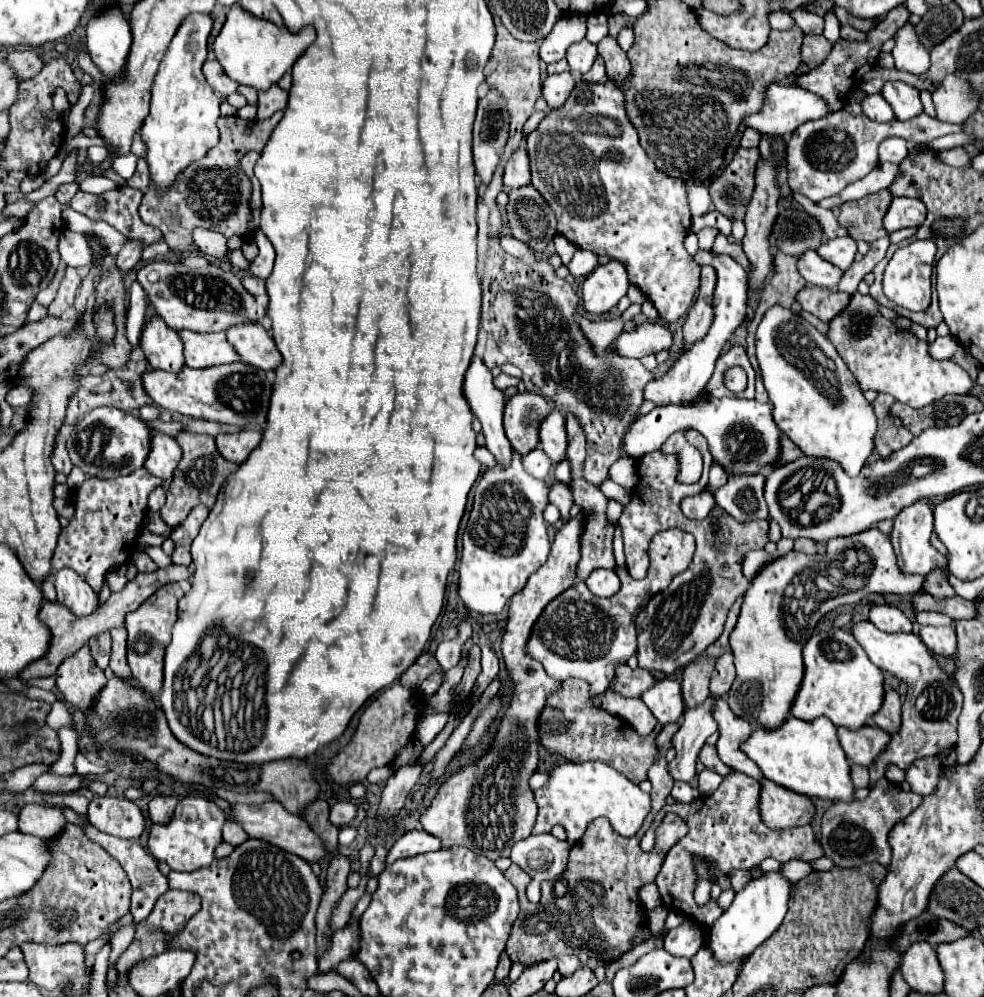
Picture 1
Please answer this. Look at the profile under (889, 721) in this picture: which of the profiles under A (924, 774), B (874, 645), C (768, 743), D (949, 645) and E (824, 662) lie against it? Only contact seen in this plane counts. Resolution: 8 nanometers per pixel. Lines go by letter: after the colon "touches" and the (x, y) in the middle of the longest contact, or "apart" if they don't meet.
A: apart
B: touches (900, 720)
C: apart
D: apart
E: touches (879, 708)

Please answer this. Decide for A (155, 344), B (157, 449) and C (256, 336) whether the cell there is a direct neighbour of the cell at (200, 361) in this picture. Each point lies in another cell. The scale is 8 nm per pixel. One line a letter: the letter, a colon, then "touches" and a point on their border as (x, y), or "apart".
A: touches (183, 346)
B: apart
C: touches (232, 346)

